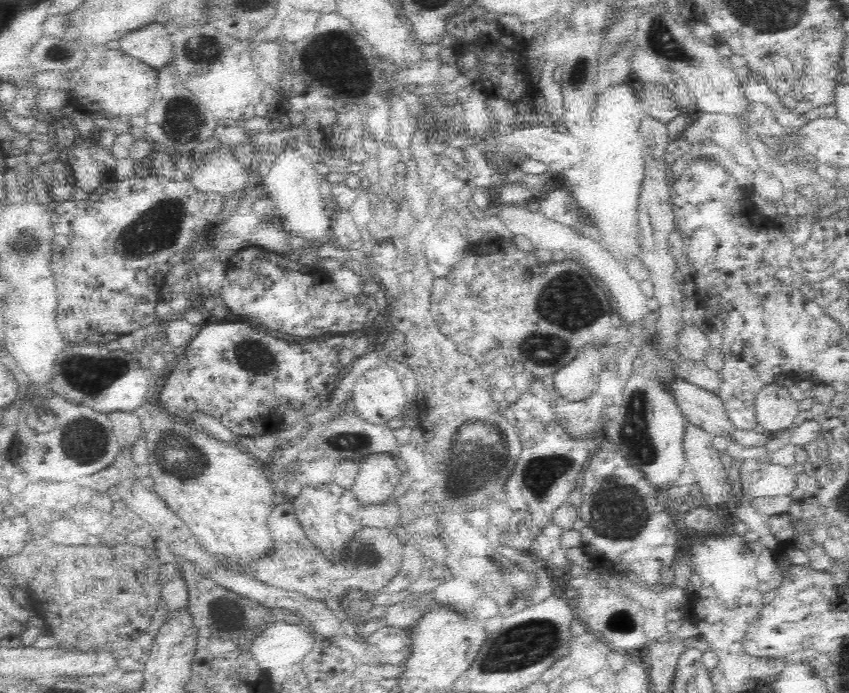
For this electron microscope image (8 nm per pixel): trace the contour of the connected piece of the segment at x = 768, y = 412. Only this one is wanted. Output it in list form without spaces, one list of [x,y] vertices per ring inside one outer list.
[[[786,381],[767,384],[755,398],[759,429],[764,433],[793,428],[809,412],[812,397]]]

